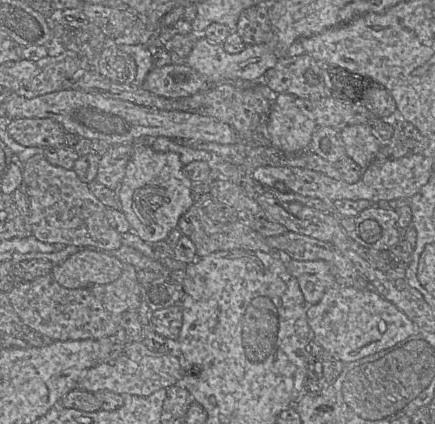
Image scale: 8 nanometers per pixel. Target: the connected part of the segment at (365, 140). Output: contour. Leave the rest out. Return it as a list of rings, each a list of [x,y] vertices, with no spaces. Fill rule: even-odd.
[[[368,124],[348,125],[340,130],[345,153],[362,169],[369,166],[382,148]]]

